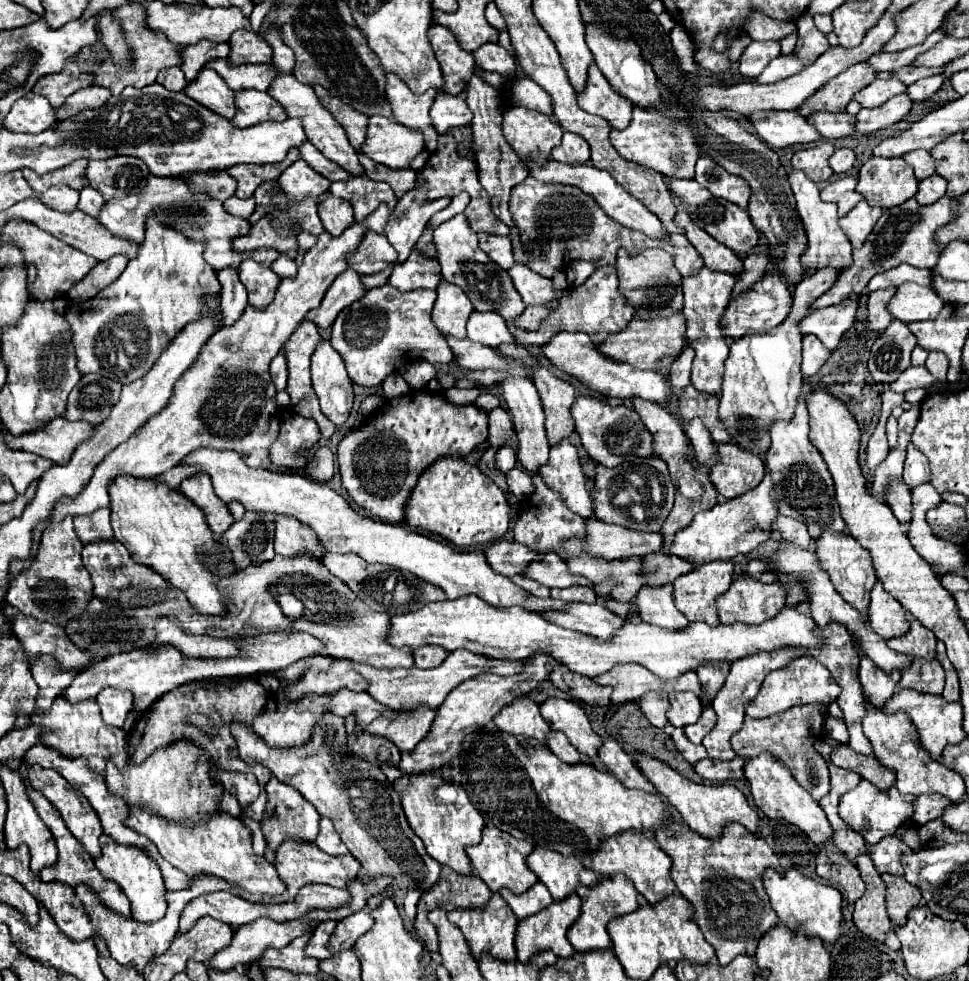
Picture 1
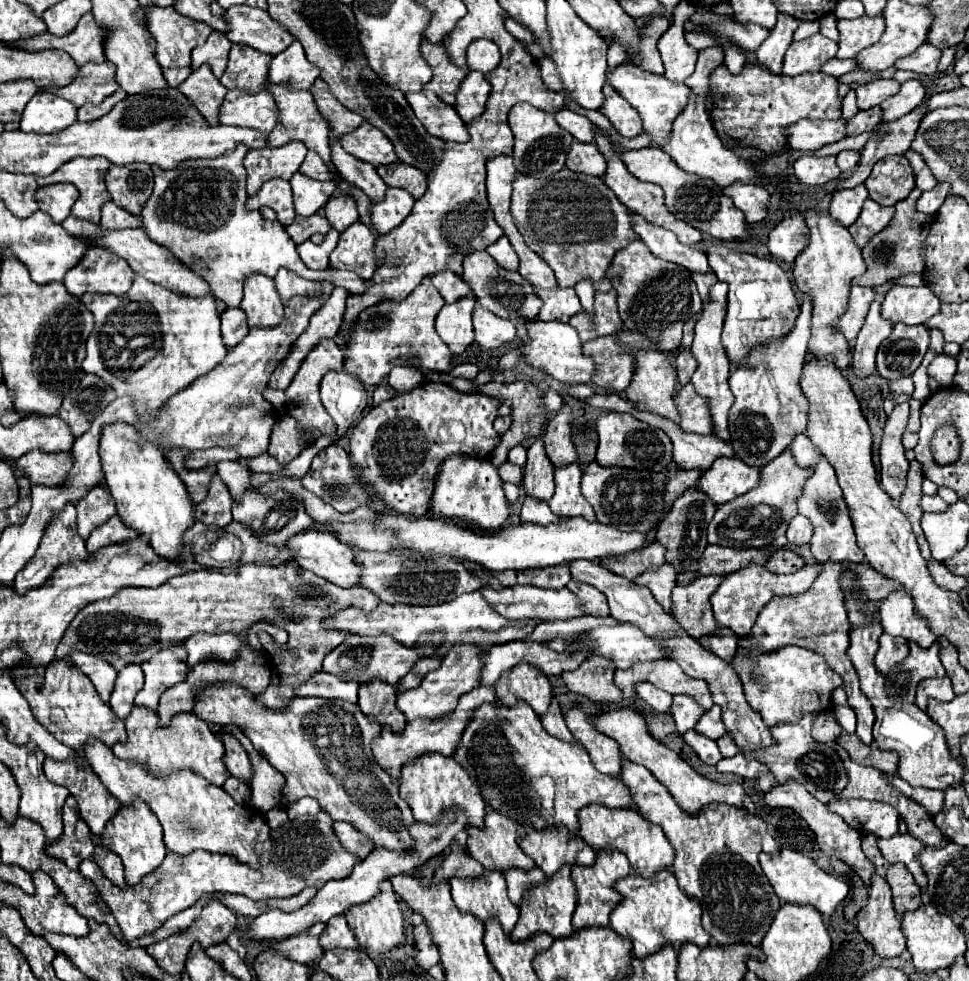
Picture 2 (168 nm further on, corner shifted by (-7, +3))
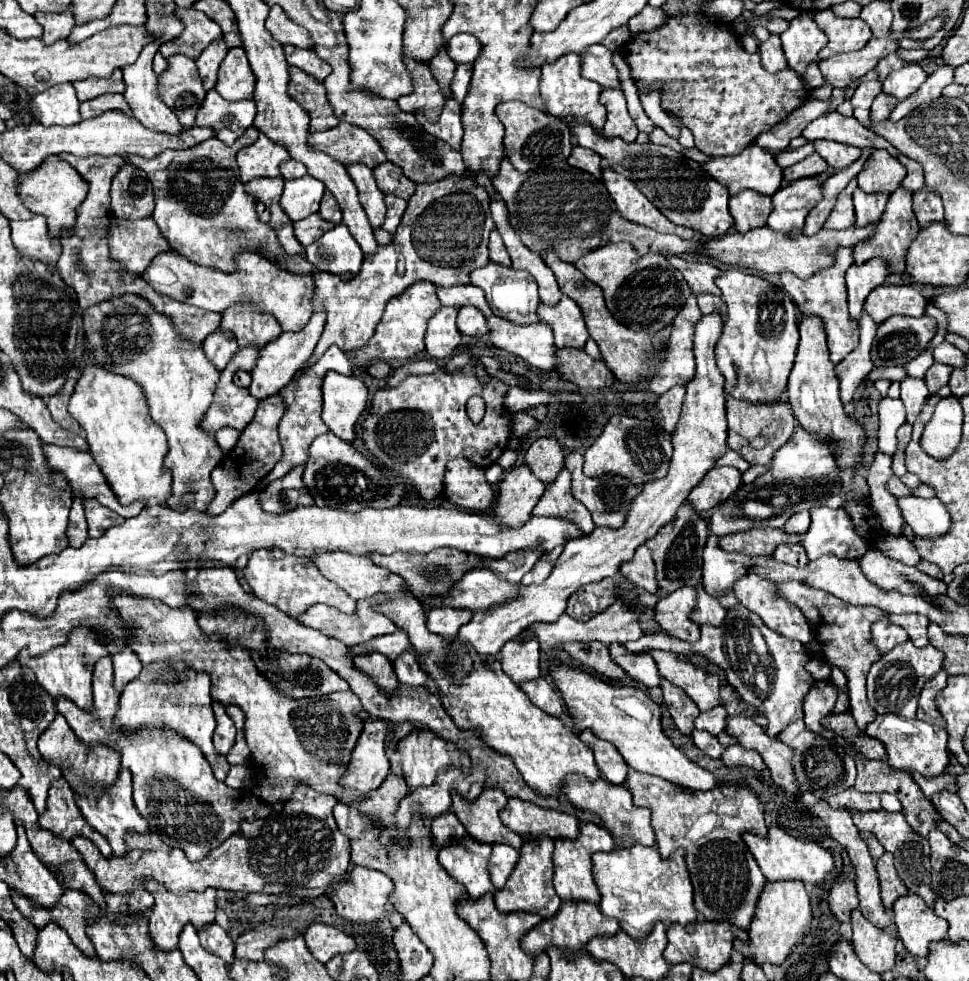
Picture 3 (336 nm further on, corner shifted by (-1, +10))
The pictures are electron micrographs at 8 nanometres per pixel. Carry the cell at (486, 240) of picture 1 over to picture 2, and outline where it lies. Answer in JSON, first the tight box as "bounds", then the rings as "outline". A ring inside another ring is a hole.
{"bounds":[487,235,519,271],"outline":[[[503,235],[499,241],[495,241],[493,245],[487,247],[487,253],[503,267],[509,271],[517,271],[519,261],[517,261],[517,253],[511,249],[511,243],[507,241],[507,237]]]}

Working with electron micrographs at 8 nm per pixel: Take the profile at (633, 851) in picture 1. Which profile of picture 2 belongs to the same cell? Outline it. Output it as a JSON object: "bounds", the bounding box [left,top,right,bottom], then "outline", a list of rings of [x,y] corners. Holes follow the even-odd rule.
{"bounds":[579,805,675,877],"outline":[[[587,805],[587,809],[579,811],[579,835],[597,851],[605,847],[621,851],[629,859],[633,871],[641,877],[651,877],[661,869],[671,869],[675,859],[671,843],[659,825],[645,821],[635,809],[603,809],[603,805]]]}

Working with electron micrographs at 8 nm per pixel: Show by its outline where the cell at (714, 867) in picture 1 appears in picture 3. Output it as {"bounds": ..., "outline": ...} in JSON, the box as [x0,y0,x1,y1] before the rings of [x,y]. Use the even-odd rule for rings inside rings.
{"bounds":[625,768,768,930],"outline":[[[631,768],[625,786],[633,794],[635,806],[651,810],[651,826],[657,836],[659,854],[669,858],[673,850],[685,850],[697,912],[701,912],[709,922],[727,922],[749,930],[757,910],[757,900],[767,884],[753,854],[743,842],[745,832],[761,837],[768,832],[755,792],[747,786],[729,784],[721,784],[709,792],[695,792]]]}

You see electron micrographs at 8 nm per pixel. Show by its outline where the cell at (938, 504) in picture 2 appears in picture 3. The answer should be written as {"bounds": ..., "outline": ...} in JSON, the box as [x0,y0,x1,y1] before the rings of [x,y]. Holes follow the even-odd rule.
{"bounds":[887,476,913,498],"outline":[[[893,476],[893,478],[889,480],[887,488],[889,488],[889,492],[893,492],[897,498],[905,498],[905,496],[911,496],[911,494],[913,494],[913,490],[911,490],[909,486],[905,486],[897,476]]]}

